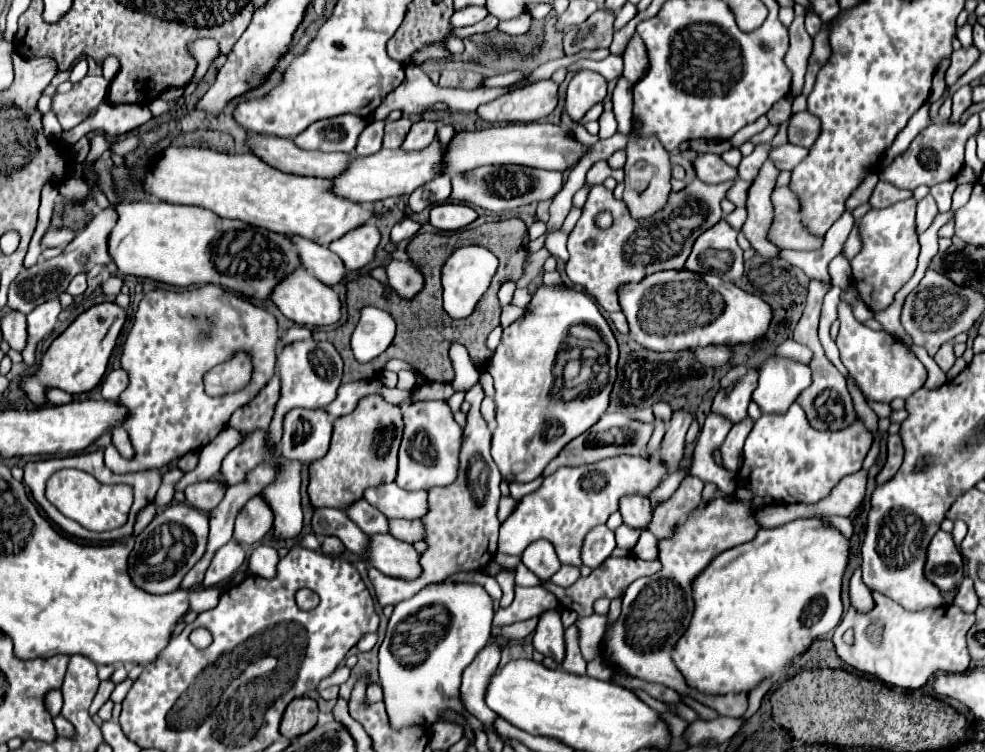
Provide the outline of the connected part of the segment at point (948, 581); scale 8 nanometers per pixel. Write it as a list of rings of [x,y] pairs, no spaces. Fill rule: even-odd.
[[[938,531],[928,547],[926,569],[928,579],[944,593],[960,587],[964,579],[964,561],[954,545],[954,539],[946,531]]]

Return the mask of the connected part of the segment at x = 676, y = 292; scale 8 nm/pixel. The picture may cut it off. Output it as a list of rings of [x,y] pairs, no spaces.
[[[660,271],[640,283],[620,289],[620,305],[630,323],[630,335],[652,351],[680,351],[706,345],[752,343],[768,333],[772,307],[760,297],[742,291],[710,273]]]

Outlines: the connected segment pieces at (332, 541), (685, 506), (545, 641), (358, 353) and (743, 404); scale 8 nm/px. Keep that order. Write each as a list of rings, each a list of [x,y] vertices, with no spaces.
[[[322,537],[322,551],[326,553],[326,555],[340,555],[340,553],[344,553],[344,545],[342,545],[342,541],[338,539],[338,537]]]
[[[690,475],[684,477],[676,493],[668,501],[656,507],[648,525],[649,531],[658,539],[672,537],[676,521],[680,521],[680,517],[686,517],[686,513],[690,513],[700,505],[702,489],[704,483],[698,477],[690,477]]]
[[[544,611],[540,615],[534,633],[534,649],[546,657],[552,657],[562,667],[562,661],[566,657],[566,641],[564,641],[564,627],[560,621],[560,613]]]
[[[364,307],[362,317],[352,335],[352,351],[356,361],[368,363],[384,353],[396,335],[396,319],[390,311]]]
[[[750,371],[734,387],[718,391],[718,395],[714,397],[714,403],[712,403],[712,413],[726,417],[732,425],[744,421],[748,417],[746,409],[750,403],[752,389],[756,389],[756,371]]]

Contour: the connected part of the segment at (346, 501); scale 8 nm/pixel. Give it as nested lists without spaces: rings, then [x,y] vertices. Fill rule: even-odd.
[[[368,395],[364,397],[358,407],[334,421],[334,433],[330,449],[324,457],[310,463],[310,483],[308,483],[308,495],[312,507],[334,507],[344,511],[344,507],[350,507],[352,501],[364,497],[364,491],[368,487],[392,483],[396,479],[396,465],[398,465],[398,449],[404,421],[402,411],[394,405],[388,405],[382,397]],[[395,426],[395,436],[392,449],[388,449],[388,457],[379,455],[376,451],[379,437],[385,428]]]

